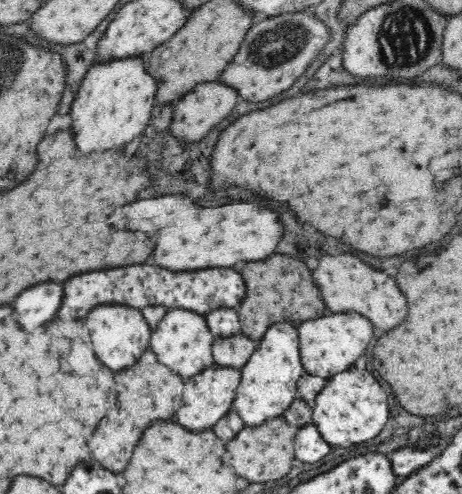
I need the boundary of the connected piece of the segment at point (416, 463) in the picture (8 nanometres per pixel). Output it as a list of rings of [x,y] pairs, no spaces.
[[[438,438],[434,446],[428,446],[426,450],[414,450],[414,448],[402,448],[390,454],[392,468],[396,476],[408,477],[412,473],[419,471],[426,466],[432,459],[436,458],[446,444],[442,444],[444,438]]]

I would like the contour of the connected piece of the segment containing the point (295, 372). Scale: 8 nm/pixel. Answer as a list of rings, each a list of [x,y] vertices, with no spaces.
[[[290,321],[271,324],[257,342],[256,350],[240,369],[241,379],[236,390],[232,408],[248,426],[258,426],[283,412],[298,397],[297,382],[305,373],[298,348],[297,325]]]

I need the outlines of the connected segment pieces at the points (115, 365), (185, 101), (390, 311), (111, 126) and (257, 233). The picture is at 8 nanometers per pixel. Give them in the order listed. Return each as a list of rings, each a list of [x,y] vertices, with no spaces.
[[[98,304],[86,314],[85,327],[92,332],[92,344],[98,358],[112,370],[128,368],[138,360],[138,356],[149,348],[151,326],[144,319],[140,309],[124,304]]]
[[[220,79],[196,84],[192,90],[174,103],[174,122],[171,124],[171,133],[178,138],[183,138],[185,142],[198,142],[208,134],[210,128],[214,128],[214,125],[230,114],[238,98],[238,91],[232,86],[226,86]]]
[[[357,255],[322,256],[318,268],[314,268],[312,274],[321,292],[324,305],[330,306],[333,313],[359,312],[368,320],[372,320],[376,328],[382,328],[382,330],[390,330],[398,326],[408,314],[406,298],[400,292],[398,284],[390,276],[386,276],[382,270],[372,268],[372,265]]]
[[[145,56],[124,59],[96,60],[84,75],[76,100],[72,102],[72,130],[76,144],[82,152],[110,150],[120,144],[128,144],[148,124],[157,82],[148,73]]]
[[[174,194],[138,200],[116,208],[110,216],[110,224],[120,230],[142,230],[156,238],[151,262],[168,270],[198,270],[198,268],[230,268],[236,262],[258,262],[274,252],[282,238],[282,222],[274,210],[262,204],[250,204],[234,200],[218,208],[202,208],[192,198]]]

